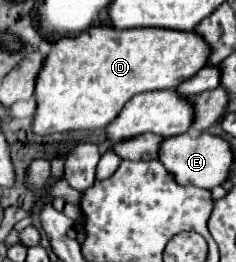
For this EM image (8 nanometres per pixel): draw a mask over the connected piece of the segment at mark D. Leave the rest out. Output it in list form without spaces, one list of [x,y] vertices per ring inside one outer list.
[[[93,26],[85,30],[85,34],[79,36],[69,36],[69,38],[59,38],[53,44],[53,50],[45,58],[45,66],[37,76],[37,88],[35,88],[35,98],[37,98],[37,112],[33,120],[33,132],[35,134],[53,134],[53,132],[67,132],[67,130],[97,130],[105,128],[113,118],[117,118],[117,112],[135,96],[141,92],[151,92],[151,90],[169,90],[177,88],[181,82],[189,80],[193,74],[197,74],[205,64],[209,62],[209,44],[199,36],[199,34],[173,34],[173,30],[117,30],[111,26]]]

